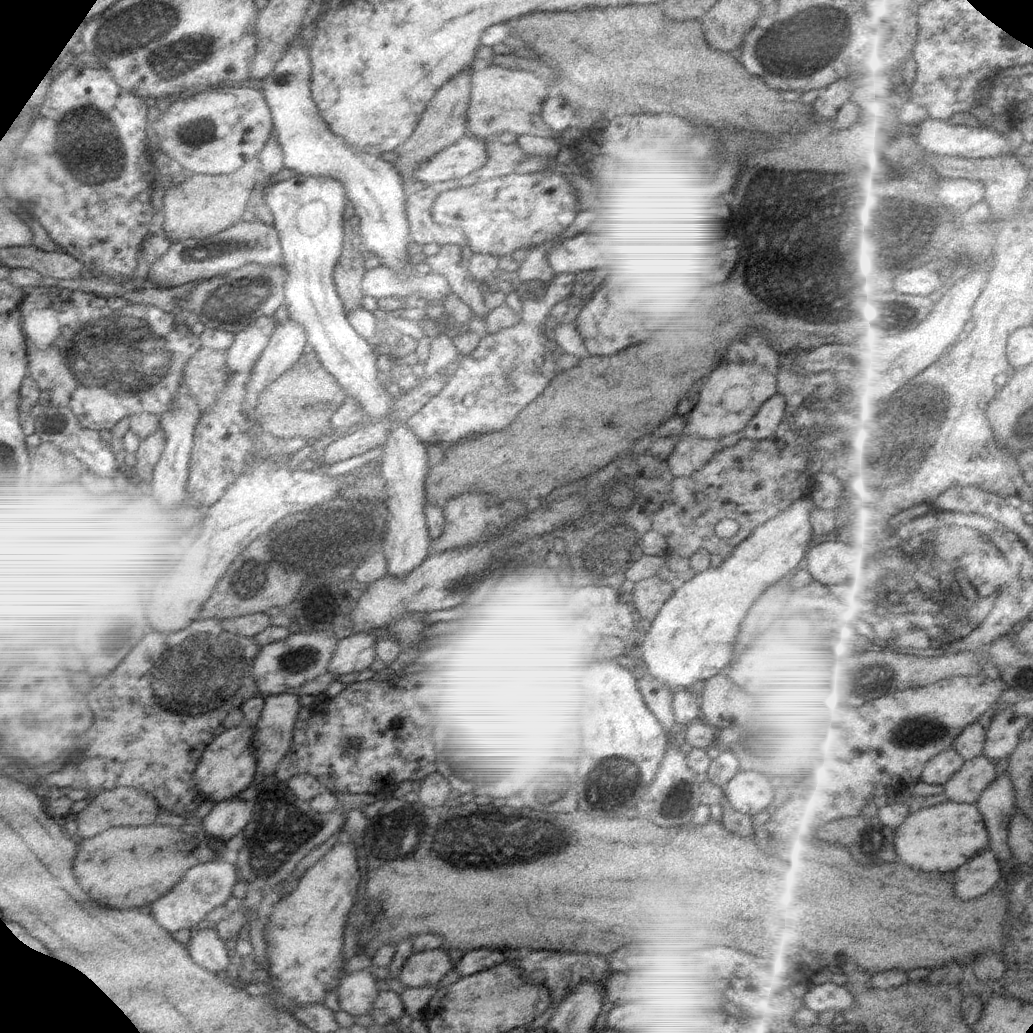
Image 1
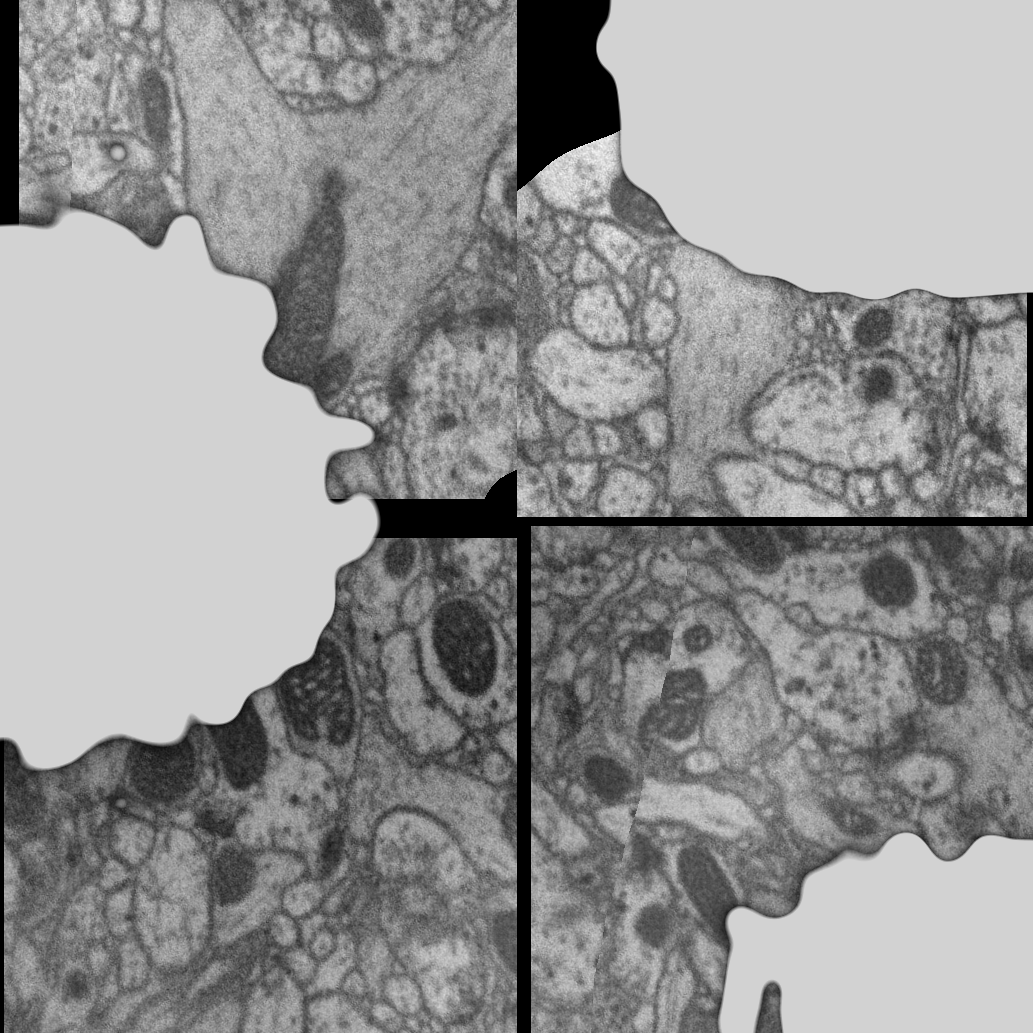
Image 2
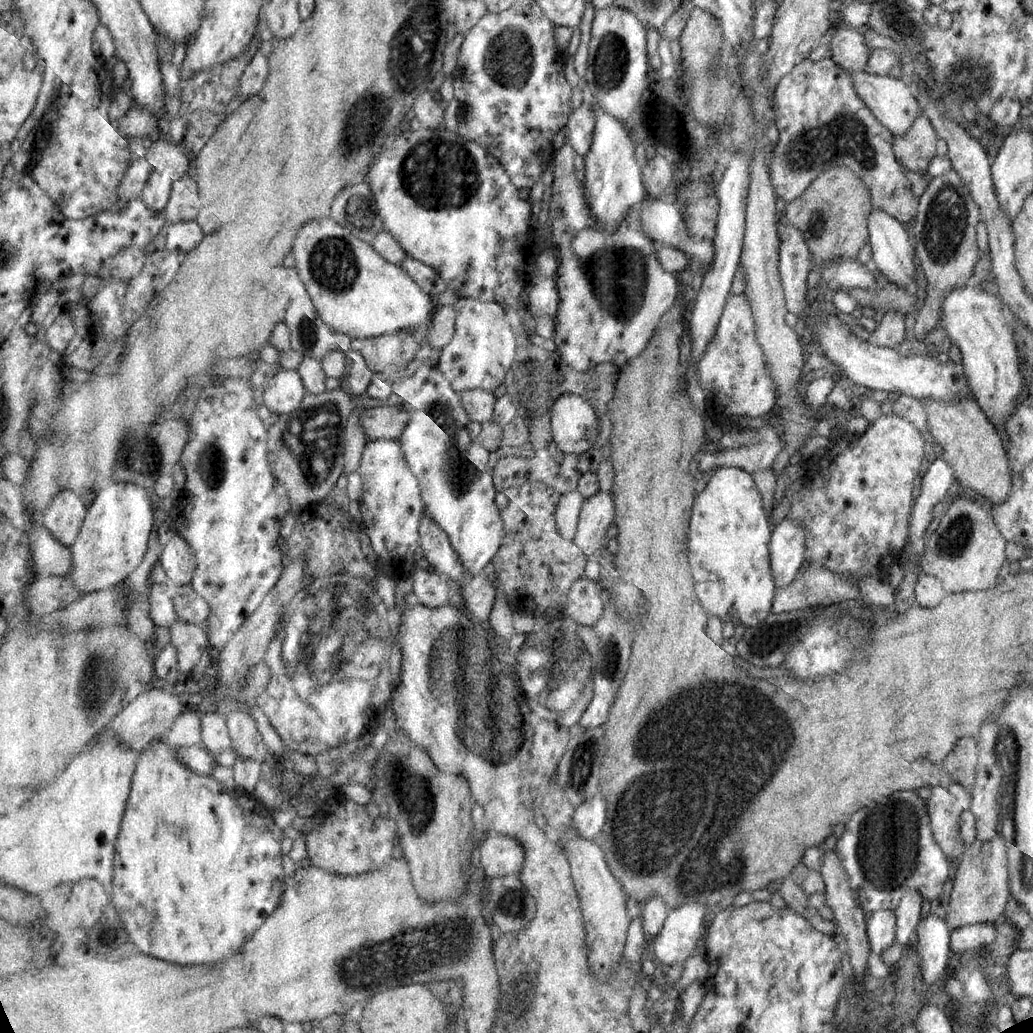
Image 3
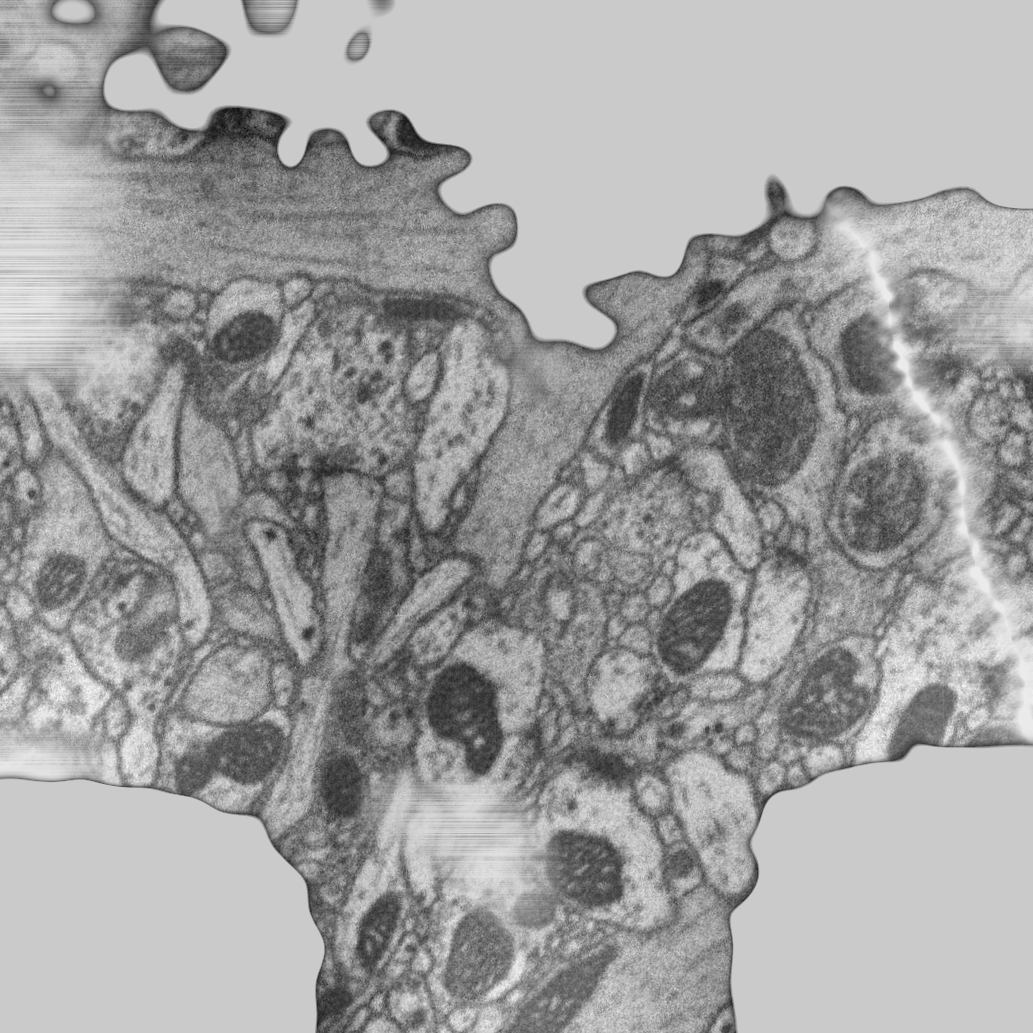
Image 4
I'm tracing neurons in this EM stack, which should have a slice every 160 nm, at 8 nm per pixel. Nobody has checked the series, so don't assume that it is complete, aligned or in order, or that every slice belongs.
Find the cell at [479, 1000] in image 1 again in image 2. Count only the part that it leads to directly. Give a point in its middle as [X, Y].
[595, 316]

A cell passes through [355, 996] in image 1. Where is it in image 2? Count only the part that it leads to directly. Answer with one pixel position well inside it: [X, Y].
[619, 249]

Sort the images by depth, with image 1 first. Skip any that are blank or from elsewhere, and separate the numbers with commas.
1, 3, 4, 2

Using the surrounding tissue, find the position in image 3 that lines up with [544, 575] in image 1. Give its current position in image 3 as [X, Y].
[552, 319]

